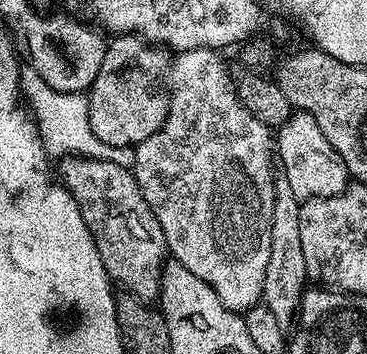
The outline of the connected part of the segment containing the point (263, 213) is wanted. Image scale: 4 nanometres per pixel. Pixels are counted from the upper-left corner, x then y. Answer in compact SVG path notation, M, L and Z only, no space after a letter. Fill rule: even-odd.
M197 48L196 50L181 50L178 51L170 59L169 69L165 79L165 89L169 95L167 104L167 119L165 124L157 132L153 132L153 136L149 136L149 140L145 140L141 145L134 147L135 165L133 173L137 184L141 188L141 192L145 196L145 200L149 204L149 208L153 208L153 216L157 216L157 224L161 224L161 232L165 232L165 240L167 241L167 249L170 257L176 262L185 264L185 268L189 268L189 272L193 272L193 276L201 276L201 280L205 280L205 284L209 284L209 288L213 288L213 292L217 292L217 296L221 296L221 304L225 304L225 308L234 310L236 312L246 312L252 310L253 307L260 305L263 296L263 285L265 284L265 268L269 268L269 248L271 247L271 233L273 232L273 204L275 203L275 176L277 173L276 167L271 167L271 160L273 164L273 134L272 131L264 123L257 120L255 116L247 108L245 104L239 99L236 87L233 85L233 78L231 82L231 74L227 71L227 66L223 63L224 55L218 50L206 50L205 48Z

